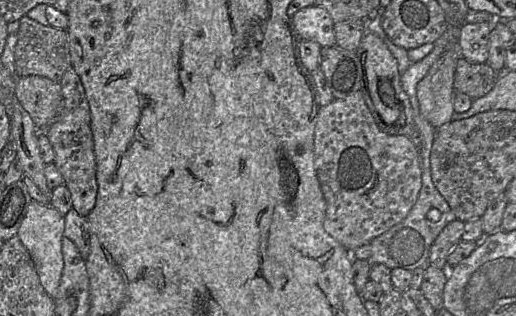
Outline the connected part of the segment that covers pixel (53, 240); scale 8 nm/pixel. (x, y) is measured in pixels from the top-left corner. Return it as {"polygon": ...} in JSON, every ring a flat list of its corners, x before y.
{"polygon":[[32,202,17,232,17,236,28,250,34,262,43,288,53,299,56,297,64,267,62,254,64,228,64,216,57,209,50,204,43,205,38,202]]}

